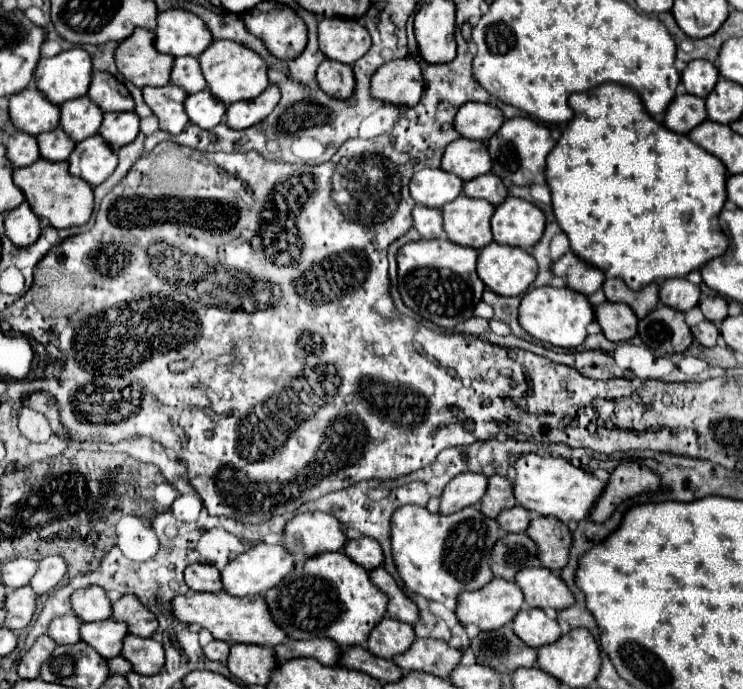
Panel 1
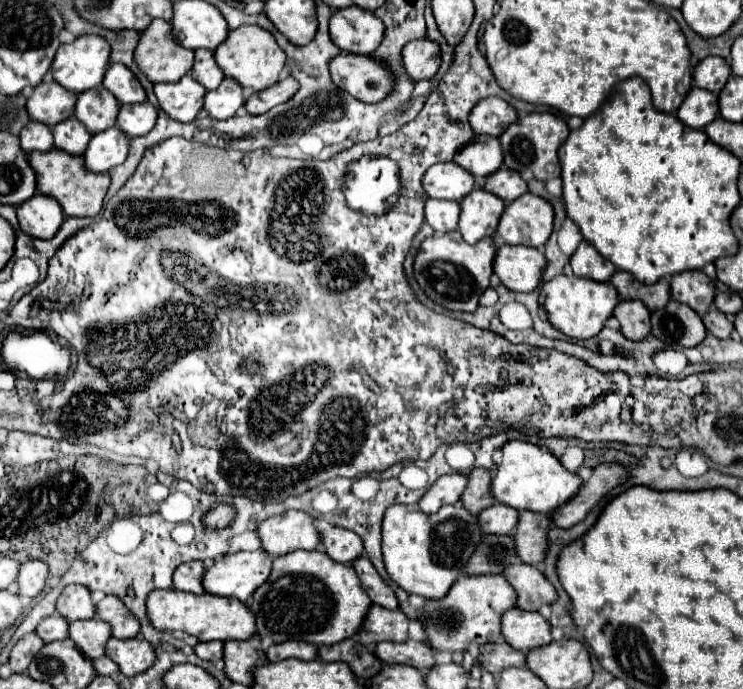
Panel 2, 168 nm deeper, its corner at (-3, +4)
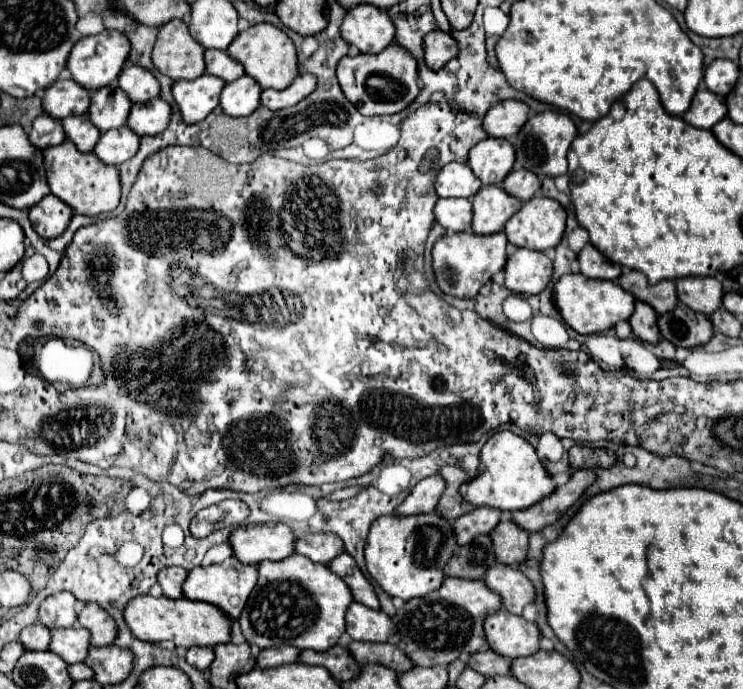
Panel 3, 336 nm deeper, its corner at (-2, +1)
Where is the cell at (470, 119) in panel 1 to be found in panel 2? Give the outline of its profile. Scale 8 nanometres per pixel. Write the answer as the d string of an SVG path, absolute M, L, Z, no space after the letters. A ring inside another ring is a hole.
M485 98L481 100L473 112L471 112L471 128L475 134L489 134L499 136L507 124L513 124L517 120L517 112L511 104L507 104L501 98Z

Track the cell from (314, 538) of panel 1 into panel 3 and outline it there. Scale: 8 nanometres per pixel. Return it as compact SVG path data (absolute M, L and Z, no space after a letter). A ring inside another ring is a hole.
M286 523L244 525L230 535L234 557L242 563L260 563L264 559L280 561L294 553L296 537Z

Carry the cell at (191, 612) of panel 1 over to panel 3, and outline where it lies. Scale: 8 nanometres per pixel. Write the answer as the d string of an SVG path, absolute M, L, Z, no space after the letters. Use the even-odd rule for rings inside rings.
M142 595L138 599L132 599L128 607L124 609L124 619L132 633L142 641L174 641L176 647L216 647L220 643L230 643L230 631L232 631L232 619L222 613L218 607L210 607L210 603L202 601L190 601L186 597L182 599L168 599L168 597L152 597Z

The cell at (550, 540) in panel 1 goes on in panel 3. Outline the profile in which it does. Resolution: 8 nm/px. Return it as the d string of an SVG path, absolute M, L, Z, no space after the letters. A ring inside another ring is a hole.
M512 519L500 521L498 527L490 533L496 549L496 557L504 565L516 565L526 559L528 553L528 531L518 527Z

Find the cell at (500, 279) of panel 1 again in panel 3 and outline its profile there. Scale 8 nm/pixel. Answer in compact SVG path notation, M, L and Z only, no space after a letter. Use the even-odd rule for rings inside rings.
M516 249L504 267L506 289L516 295L538 295L552 277L552 261L532 249Z

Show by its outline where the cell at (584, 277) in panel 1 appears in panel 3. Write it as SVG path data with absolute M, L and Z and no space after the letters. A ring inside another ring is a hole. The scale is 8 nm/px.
M590 243L578 253L578 261L580 261L580 273L590 279L614 281L622 273L620 265L614 265L608 259L604 259Z

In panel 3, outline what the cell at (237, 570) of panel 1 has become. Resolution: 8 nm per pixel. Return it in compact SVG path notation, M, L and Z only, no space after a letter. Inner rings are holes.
M230 557L218 565L194 567L188 573L188 579L186 579L182 591L184 591L186 599L212 603L212 605L220 607L222 611L226 611L226 615L230 615L232 619L238 619L238 615L242 613L246 599L248 599L250 591L254 589L256 581L258 581L258 569L254 565L246 565L246 563L240 563L236 557Z

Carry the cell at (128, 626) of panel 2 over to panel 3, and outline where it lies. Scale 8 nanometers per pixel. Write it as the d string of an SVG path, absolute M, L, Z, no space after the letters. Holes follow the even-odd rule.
M88 603L86 609L78 613L78 623L92 633L90 643L94 647L112 645L118 637L116 621L112 619L112 615L106 613L106 609L98 607L98 603Z

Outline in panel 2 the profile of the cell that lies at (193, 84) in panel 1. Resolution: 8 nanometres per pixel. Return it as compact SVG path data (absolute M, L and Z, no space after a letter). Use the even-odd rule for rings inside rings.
M205 48L195 50L195 64L193 64L193 72L191 74L207 90L215 90L221 84L221 80L225 78L223 70L215 64L213 52L205 50Z

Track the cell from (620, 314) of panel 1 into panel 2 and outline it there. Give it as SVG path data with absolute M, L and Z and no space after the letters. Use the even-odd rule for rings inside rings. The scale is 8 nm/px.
M623 300L615 308L615 318L621 322L621 332L629 340L643 340L651 332L651 312L639 300Z

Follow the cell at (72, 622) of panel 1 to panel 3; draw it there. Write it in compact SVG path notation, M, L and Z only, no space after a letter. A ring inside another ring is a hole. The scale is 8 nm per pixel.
M34 623L34 625L26 627L26 631L20 633L20 641L26 649L42 651L42 649L48 649L48 645L52 641L52 631L42 623Z

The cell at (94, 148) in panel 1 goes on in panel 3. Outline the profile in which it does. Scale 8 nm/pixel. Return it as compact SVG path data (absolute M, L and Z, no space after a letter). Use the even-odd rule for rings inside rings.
M124 125L120 129L110 129L102 133L94 147L94 155L102 163L118 167L138 151L138 143L140 143L140 137Z

